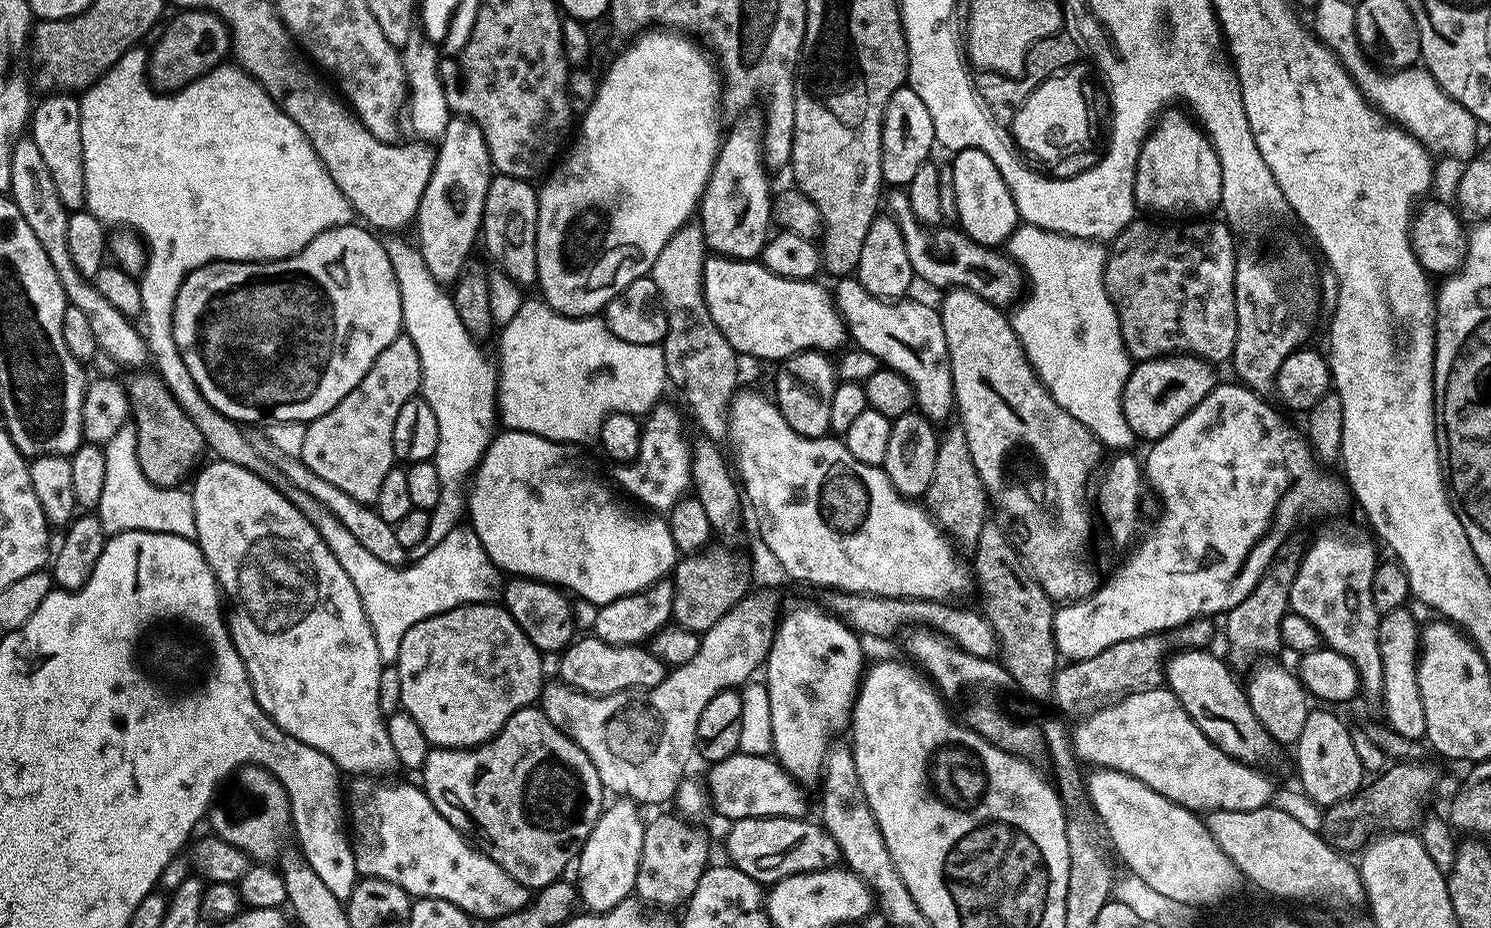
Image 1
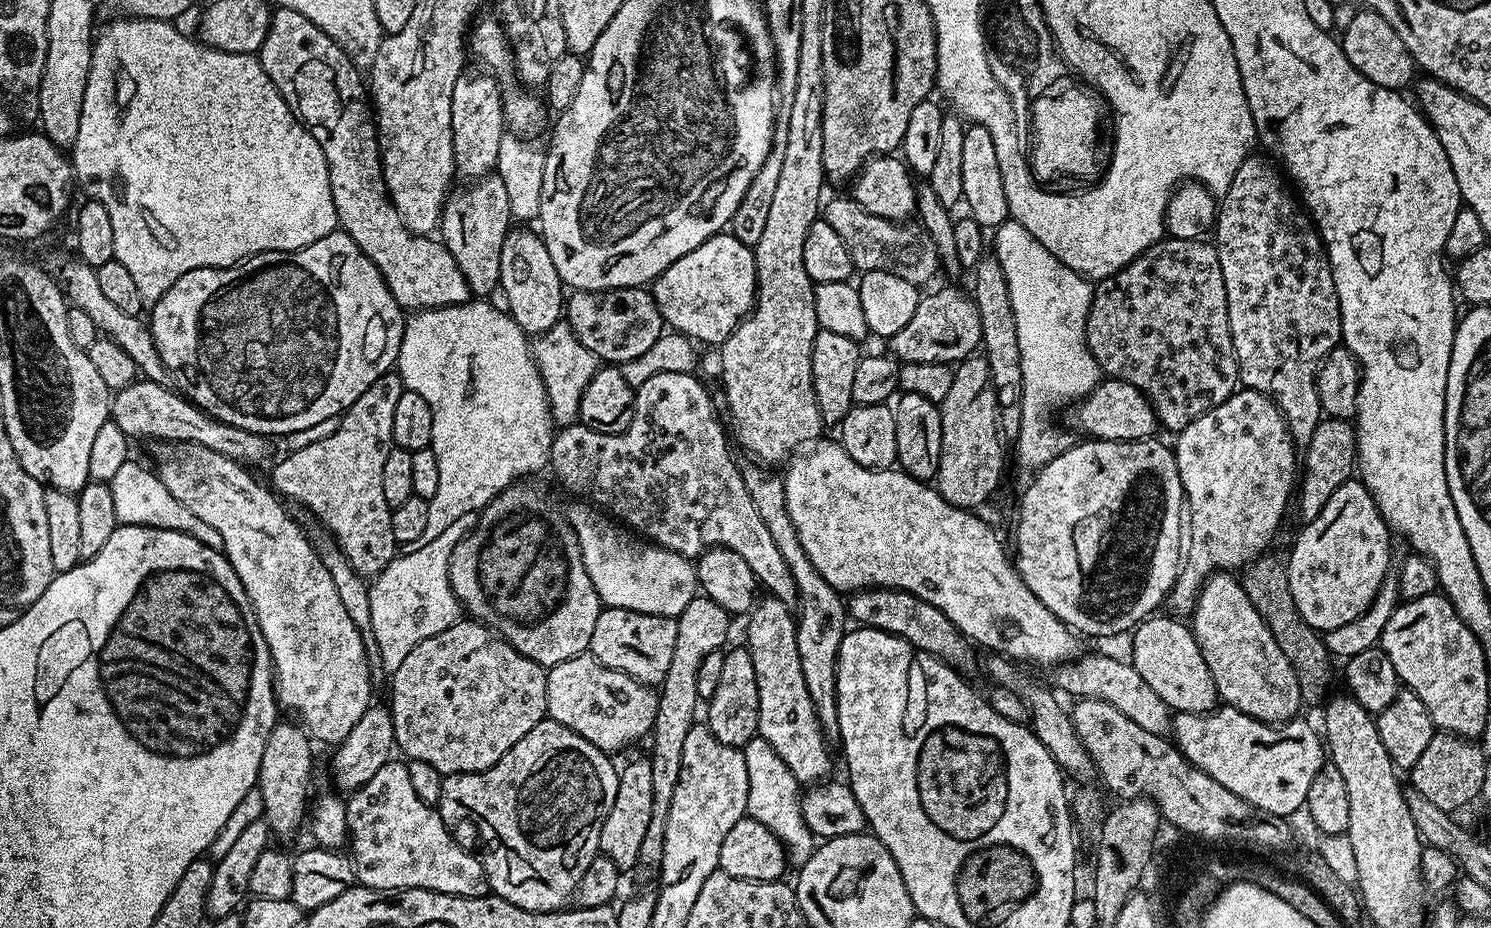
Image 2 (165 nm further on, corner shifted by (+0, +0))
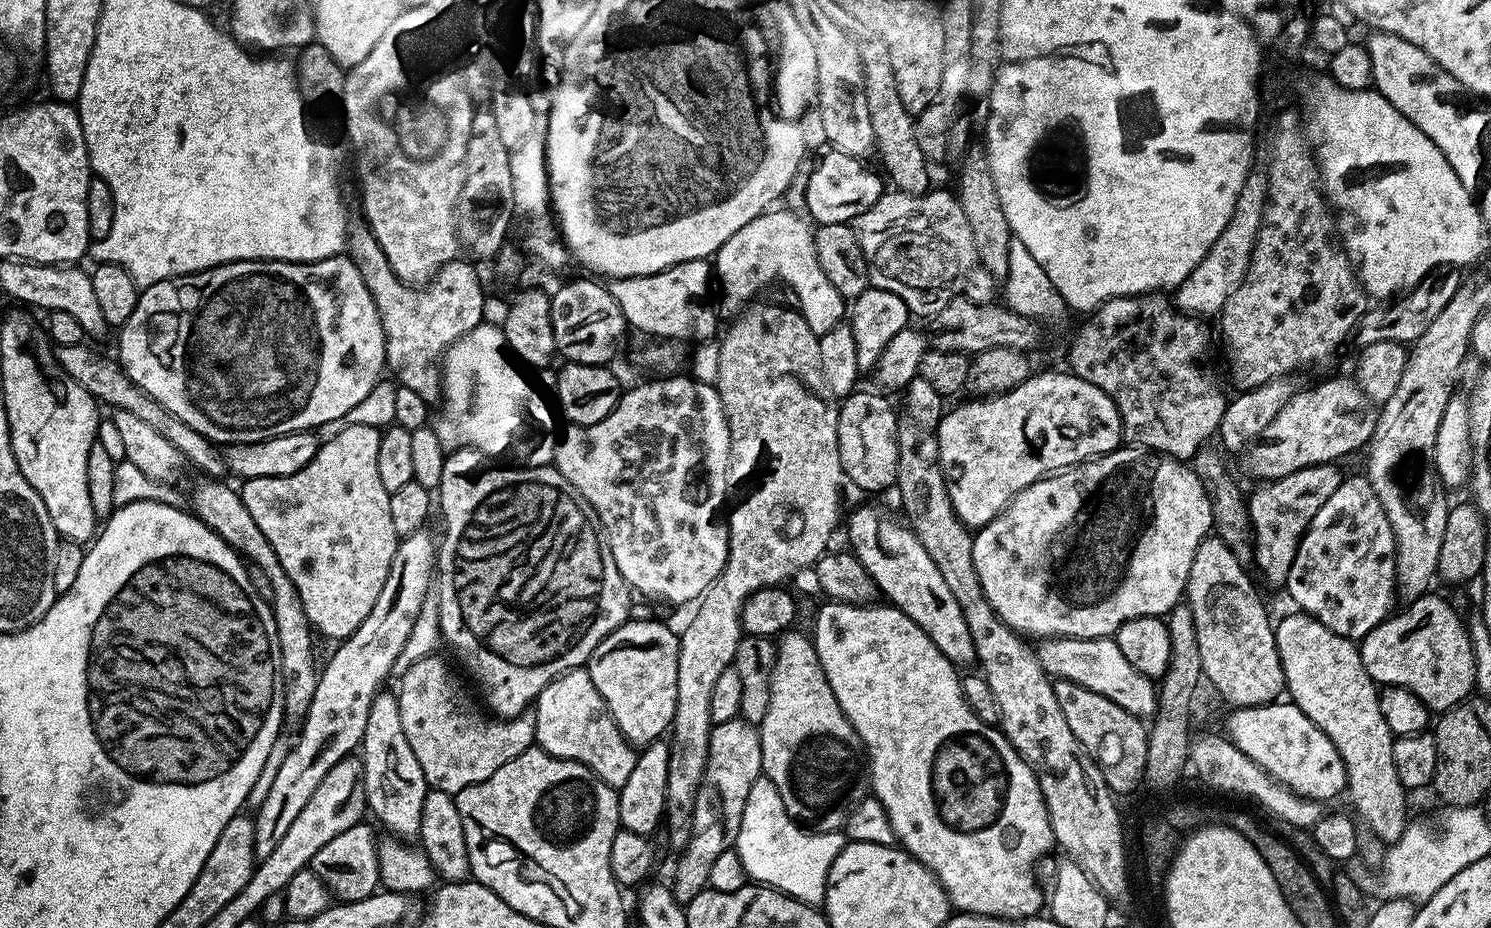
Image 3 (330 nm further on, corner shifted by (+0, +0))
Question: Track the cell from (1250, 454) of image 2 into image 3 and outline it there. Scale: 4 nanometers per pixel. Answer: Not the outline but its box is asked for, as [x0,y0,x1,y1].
[1247,376,1378,482]

